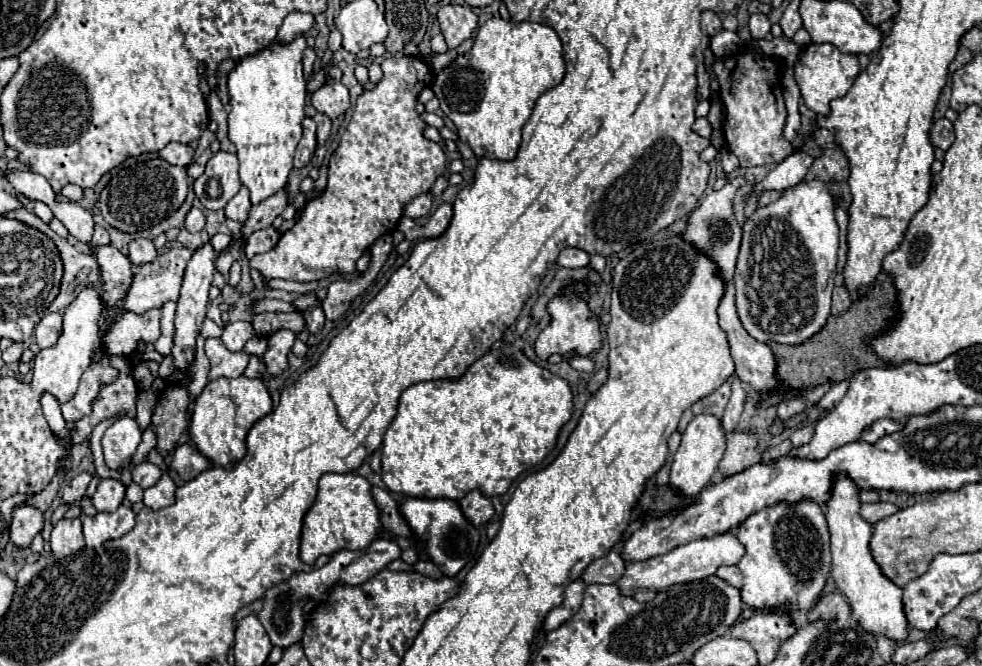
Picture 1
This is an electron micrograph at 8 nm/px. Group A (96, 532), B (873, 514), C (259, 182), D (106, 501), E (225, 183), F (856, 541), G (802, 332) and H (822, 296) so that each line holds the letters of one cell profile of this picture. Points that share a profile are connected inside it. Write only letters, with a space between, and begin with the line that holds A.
A
B
C
D
E
F
G H

